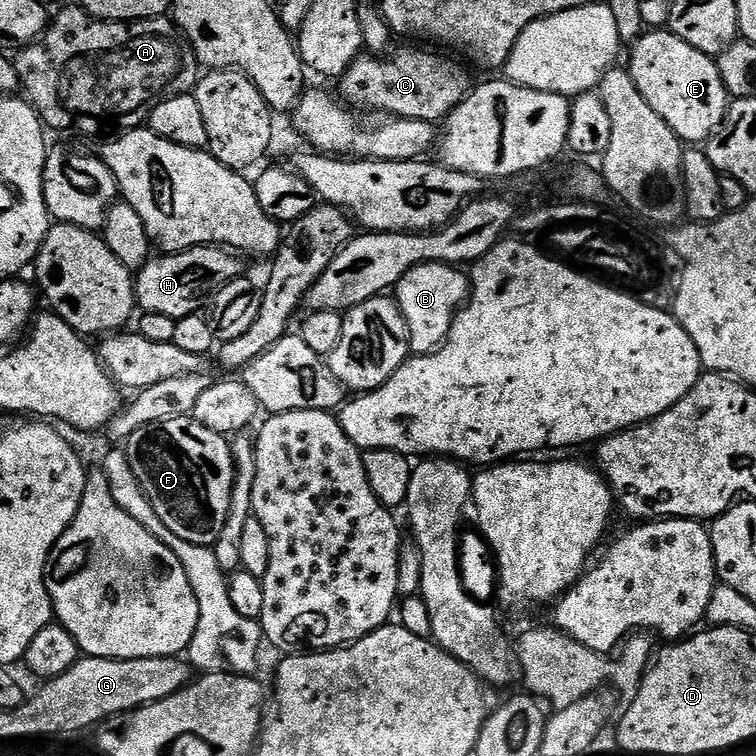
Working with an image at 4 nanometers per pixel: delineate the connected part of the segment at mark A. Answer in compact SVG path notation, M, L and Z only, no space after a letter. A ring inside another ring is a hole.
M79 6L73 8L64 8L60 13L51 17L48 29L38 37L34 43L28 44L25 48L19 49L15 53L14 63L16 73L20 79L20 88L26 97L32 109L40 115L41 121L49 129L57 128L60 132L81 132L84 136L100 136L103 132L112 132L119 134L121 132L130 132L134 128L139 128L148 119L155 108L163 100L169 100L175 96L182 96L191 93L195 89L196 81L202 75L202 65L196 59L196 51L192 49L192 44L185 36L183 30L176 25L175 20L171 18L157 18L155 20L100 20L96 16L84 11Z

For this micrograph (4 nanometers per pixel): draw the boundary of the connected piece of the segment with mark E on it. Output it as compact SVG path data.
M648 30L631 45L632 57L626 61L626 67L632 73L634 86L650 102L650 110L674 130L681 142L700 146L718 130L728 113L730 97L718 74L715 59L702 50L694 50L690 42L682 42L673 32L667 30Z

